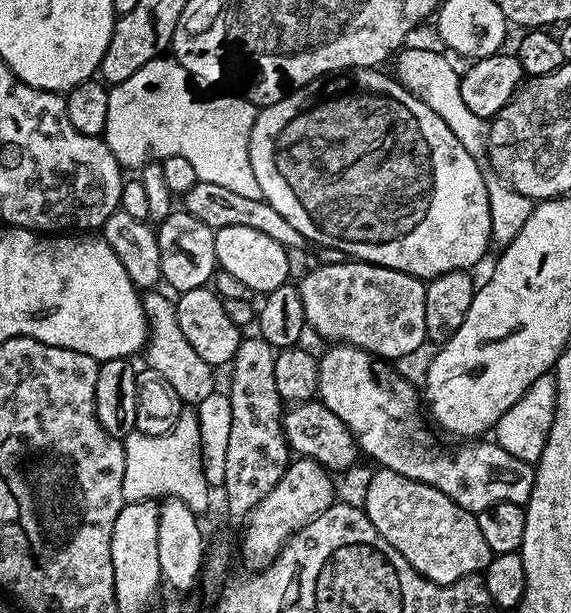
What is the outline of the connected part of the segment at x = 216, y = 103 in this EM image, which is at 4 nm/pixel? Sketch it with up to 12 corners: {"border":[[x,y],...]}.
{"border":[[172,57],[109,87],[122,168],[187,157],[198,180],[261,199],[258,104],[200,95]]}

